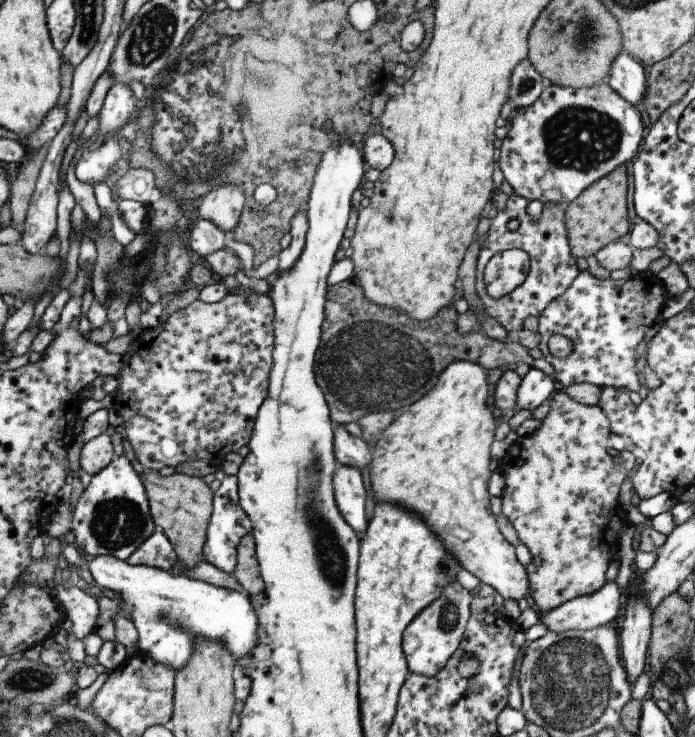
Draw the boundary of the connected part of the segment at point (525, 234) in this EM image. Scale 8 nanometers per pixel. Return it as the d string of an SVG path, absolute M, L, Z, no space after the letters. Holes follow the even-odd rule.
M510 195L506 202L506 208L493 211L492 224L486 235L477 258L475 272L475 289L479 296L485 314L495 318L506 330L520 330L523 328L524 319L528 316L541 315L541 312L551 304L557 296L576 280L580 274L576 265L576 257L571 253L567 226L564 222L565 208L567 205L546 203L543 206L543 214L539 222L534 222L528 215L526 207L528 201L520 195ZM518 220L518 229L509 230L508 222ZM508 249L522 249L529 254L530 268L526 280L511 293L499 299L493 299L487 291L483 274L488 261L499 252Z

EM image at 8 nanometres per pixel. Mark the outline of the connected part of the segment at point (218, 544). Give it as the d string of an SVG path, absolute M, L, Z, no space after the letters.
M226 475L221 486L213 494L213 511L206 531L203 555L206 562L233 574L237 565L237 548L245 534L252 532L251 520L239 503L239 486L236 475Z

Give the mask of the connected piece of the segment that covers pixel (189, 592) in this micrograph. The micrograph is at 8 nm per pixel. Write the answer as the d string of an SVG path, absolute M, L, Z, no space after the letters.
M110 555L92 558L89 571L103 595L119 600L120 614L129 616L135 622L140 643L138 650L151 656L157 663L174 667L175 672L187 664L196 639L212 639L224 643L225 650L232 653L237 662L237 670L241 660L251 654L259 639L259 620L255 608L251 605L250 596L244 591L239 593L218 588L203 581L193 580L185 574L174 576L172 572L144 565L131 565Z

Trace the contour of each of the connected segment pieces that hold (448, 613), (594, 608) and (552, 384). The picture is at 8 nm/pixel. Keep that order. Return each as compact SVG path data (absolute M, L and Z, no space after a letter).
M457 580L452 581L442 589L441 595L415 616L415 619L406 627L403 632L402 648L410 673L431 677L446 666L448 659L460 646L464 629L471 615L470 602L474 594L460 585Z
M612 560L607 570L607 583L600 590L597 590L591 595L573 598L572 600L553 608L551 611L539 612L539 622L544 623L547 626L548 631L561 633L569 630L588 630L601 627L622 616L624 600L619 592L618 585L614 582L619 567L620 562L618 560Z
M530 367L528 373L521 378L516 393L516 406L518 410L536 410L538 406L550 401L551 396L560 388L554 377L543 371Z

